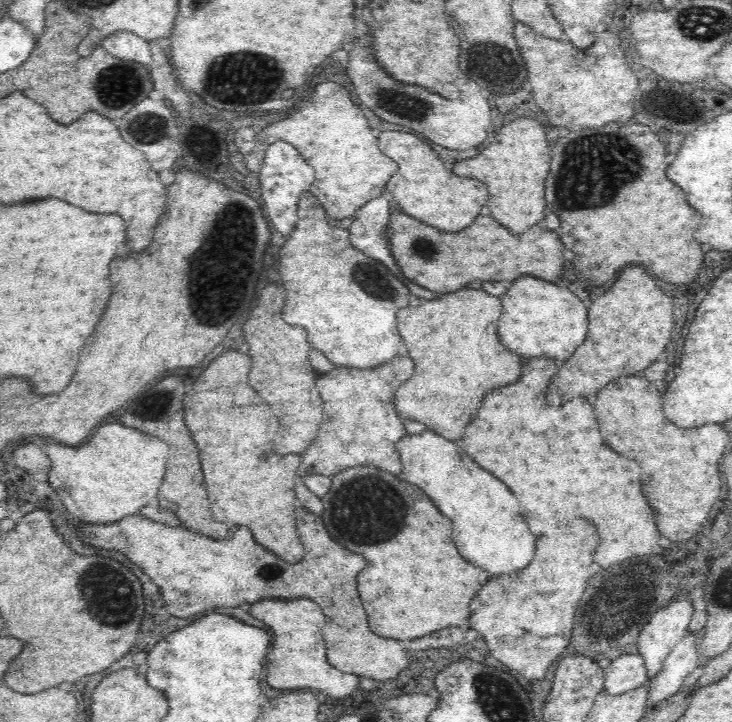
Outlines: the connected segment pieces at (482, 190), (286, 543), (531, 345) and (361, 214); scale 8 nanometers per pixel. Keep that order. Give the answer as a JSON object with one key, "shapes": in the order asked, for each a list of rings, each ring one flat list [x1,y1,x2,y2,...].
{"shapes":[[[382,132,378,138,380,150,398,163,396,174,387,182,385,190,393,196,396,208,402,208,408,216,418,218,438,230,458,232,474,222,480,214,482,206,488,200,488,192,484,182,462,178,452,174,443,160,428,144,424,144,418,136,408,132]],[[228,350,218,356,204,374,198,376,192,390,184,398,184,418,186,426,192,432,194,442,200,448,200,460,204,468,204,482,208,488,208,498,212,506,212,516,220,522,228,520,235,525,244,524,252,531,252,535,260,545,268,551,280,556,286,562,300,562,305,555,305,548,297,533,295,510,297,498,295,493,296,470,302,462,302,456,274,456,272,450,272,436,278,430,278,418,274,416,272,408,256,394,256,390,248,384,250,372,250,356,238,350]],[[524,275,500,296,500,300,504,304,504,314,500,318,498,336,514,354,568,360,588,334,588,308,564,286]],[[383,197,370,200,354,214,354,220,347,232,352,246,370,258,381,262,406,286,414,284,403,275,400,267,394,262,387,241,387,226,394,207]]]}

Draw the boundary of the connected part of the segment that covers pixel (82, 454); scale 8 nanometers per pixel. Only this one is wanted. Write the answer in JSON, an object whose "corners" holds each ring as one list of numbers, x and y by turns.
{"corners":[[106,424,95,430,89,436,90,442,82,446,58,443,43,447,51,460,47,474,53,500,77,521,104,525,136,514,156,498,165,477,170,448,160,438,122,424]]}

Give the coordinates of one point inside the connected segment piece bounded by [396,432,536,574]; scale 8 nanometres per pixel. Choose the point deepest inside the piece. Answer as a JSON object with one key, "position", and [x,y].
{"position":[488,529]}

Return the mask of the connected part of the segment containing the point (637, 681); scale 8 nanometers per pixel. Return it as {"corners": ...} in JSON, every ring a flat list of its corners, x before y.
{"corners":[[640,654,622,655,605,669,604,691,610,695,619,695,645,686,649,682,646,670]]}

